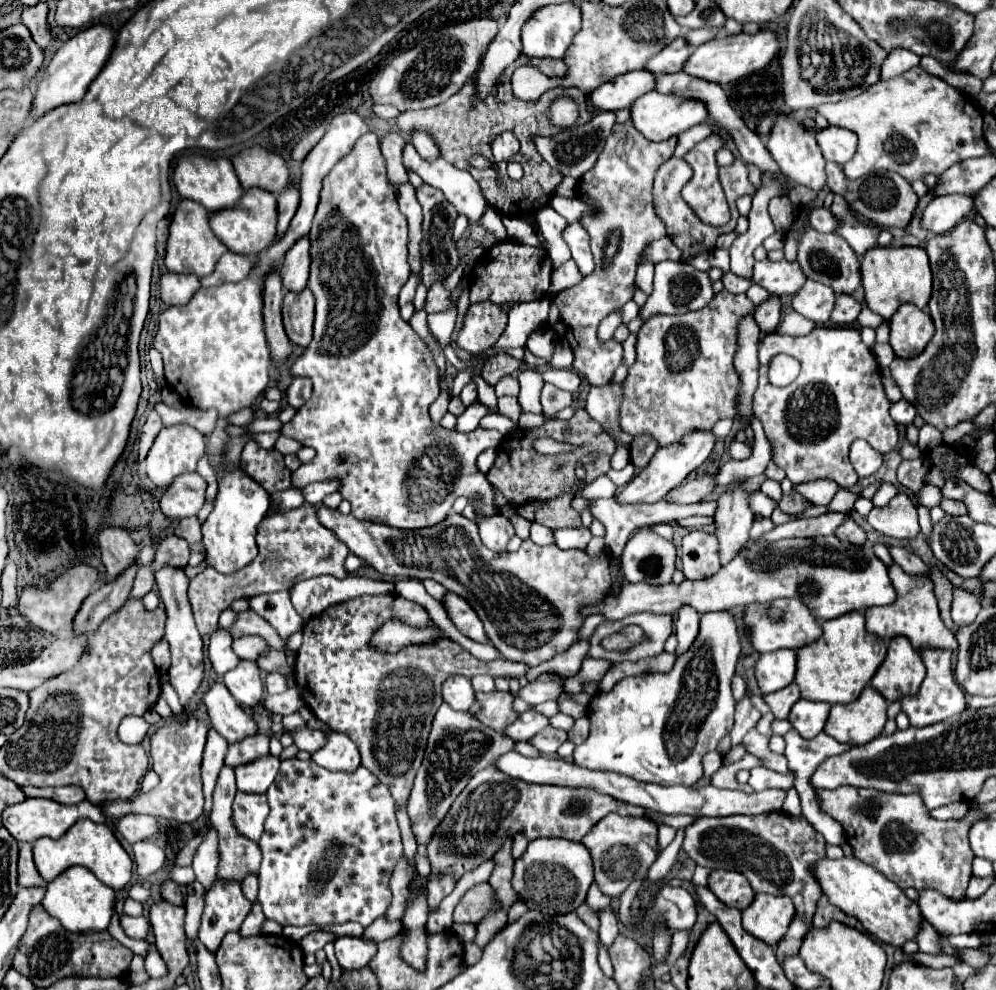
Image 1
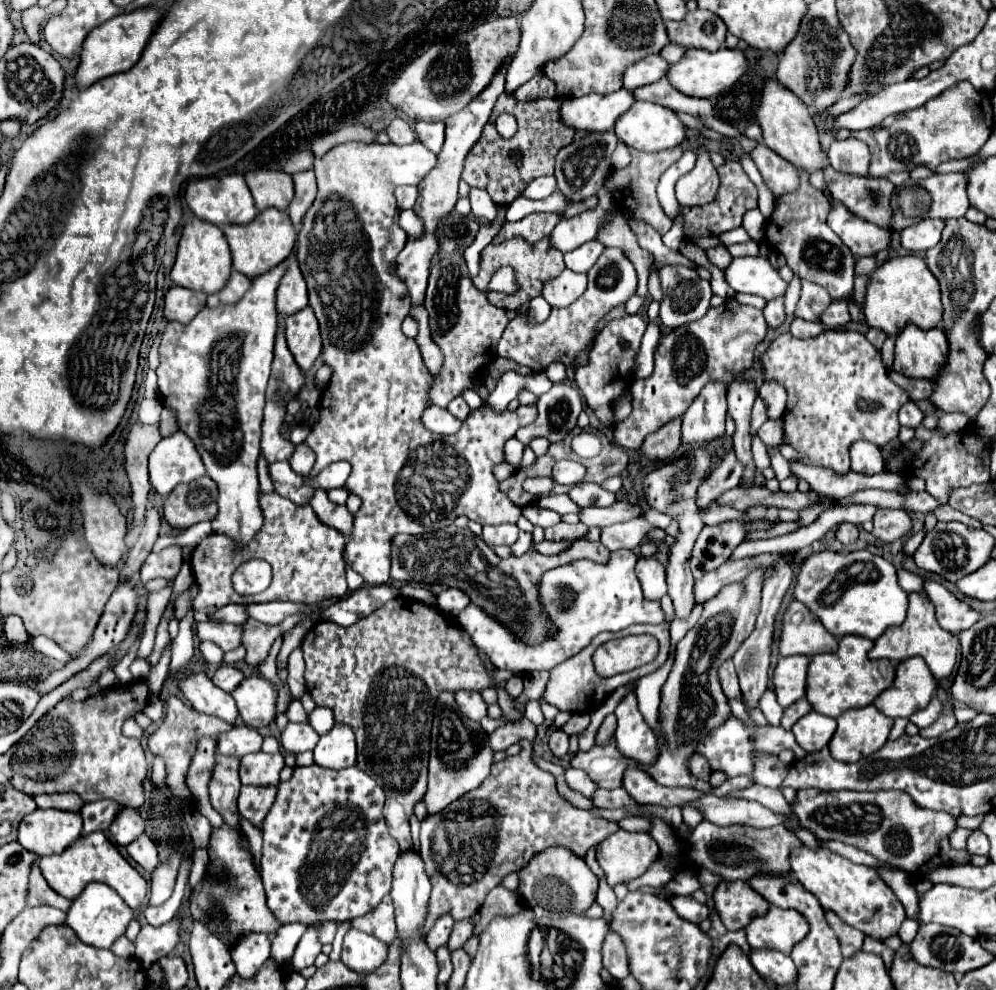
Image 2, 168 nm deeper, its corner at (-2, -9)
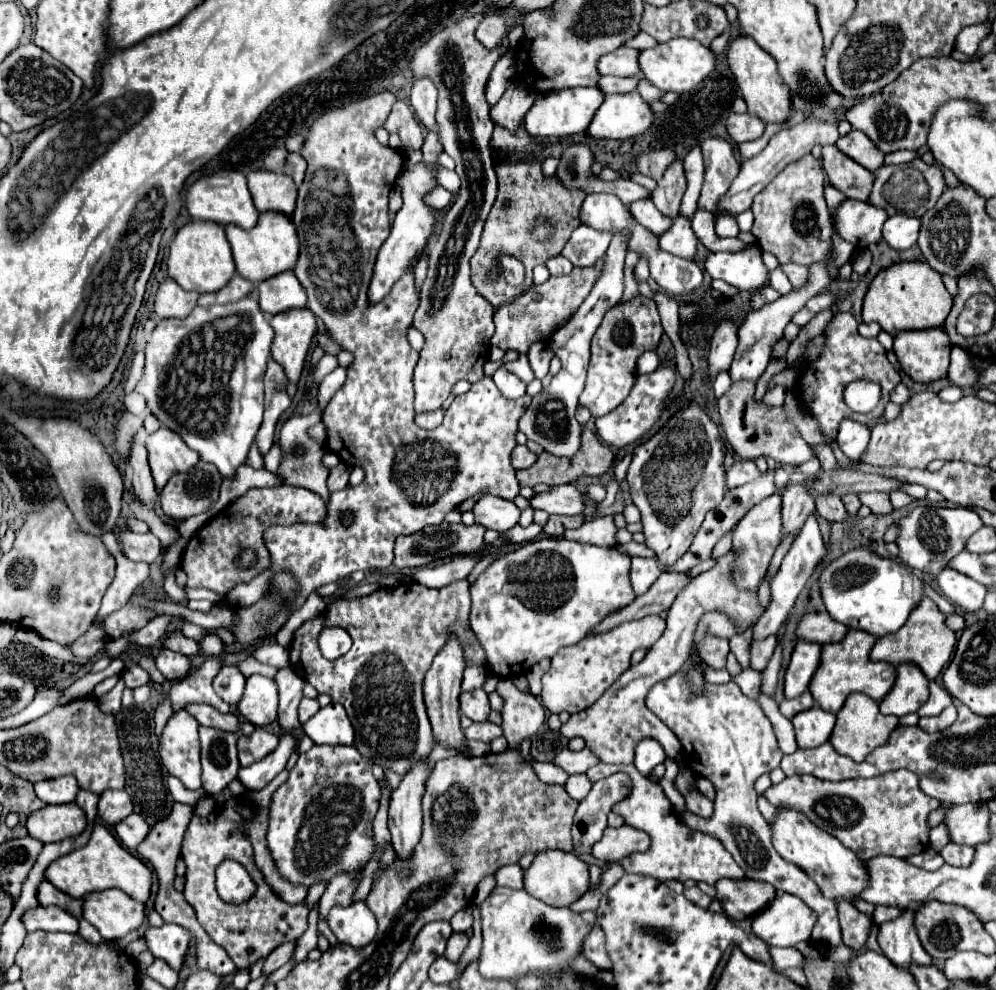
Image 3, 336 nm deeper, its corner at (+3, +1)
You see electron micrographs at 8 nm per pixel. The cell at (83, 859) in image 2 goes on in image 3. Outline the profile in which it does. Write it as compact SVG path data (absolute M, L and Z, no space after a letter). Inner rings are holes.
M100 823L94 825L92 837L84 847L70 851L66 857L58 857L56 861L52 861L52 865L46 869L46 879L56 889L76 899L82 899L84 895L94 893L94 891L116 887L128 893L130 897L134 897L136 901L146 903L150 897L150 889L152 889L152 871L148 869L148 865L140 857L126 851L118 843L118 839L108 831L108 827Z

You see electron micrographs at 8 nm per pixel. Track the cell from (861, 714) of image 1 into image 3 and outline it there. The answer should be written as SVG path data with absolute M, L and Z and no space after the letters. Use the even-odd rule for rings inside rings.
M852 693L836 715L836 727L830 735L830 743L840 755L846 755L852 761L860 763L868 753L872 753L872 749L888 743L888 737L896 729L896 725L898 725L898 719L894 715L882 715L878 709L878 703L872 701L868 695Z

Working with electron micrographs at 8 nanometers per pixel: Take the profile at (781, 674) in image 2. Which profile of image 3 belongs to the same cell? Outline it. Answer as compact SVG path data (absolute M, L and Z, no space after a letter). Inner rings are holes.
M810 641L796 643L790 667L786 669L784 695L788 699L800 697L808 689L812 675L816 673L818 665L820 665L820 653L822 653L820 643L810 643Z

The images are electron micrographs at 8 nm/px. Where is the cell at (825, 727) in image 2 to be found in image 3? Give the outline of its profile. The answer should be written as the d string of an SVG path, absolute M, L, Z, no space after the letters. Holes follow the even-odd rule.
M814 705L812 709L808 709L804 713L798 713L792 719L798 747L814 749L816 745L826 743L834 729L834 721L836 721L836 715L824 713L818 705Z

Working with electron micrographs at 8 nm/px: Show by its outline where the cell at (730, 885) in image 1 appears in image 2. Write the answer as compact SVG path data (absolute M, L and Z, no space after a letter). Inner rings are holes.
M747 881L719 883L713 891L713 901L723 925L731 931L745 929L753 917L765 915L769 909L769 903Z

